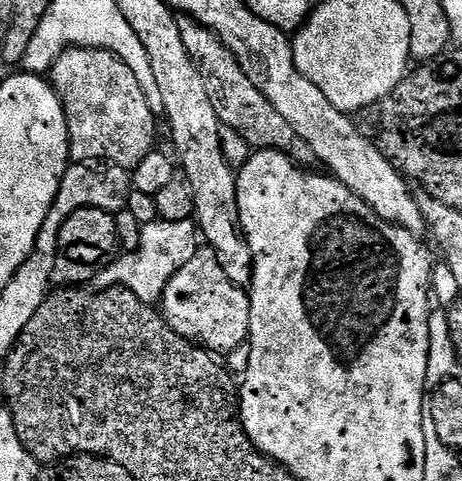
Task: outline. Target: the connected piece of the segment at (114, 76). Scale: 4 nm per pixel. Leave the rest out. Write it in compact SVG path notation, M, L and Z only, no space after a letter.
M68 47L54 61L52 84L62 98L62 104L66 106L71 162L113 163L121 169L132 171L149 153L155 152L156 115L149 107L136 75L117 54L105 48Z

